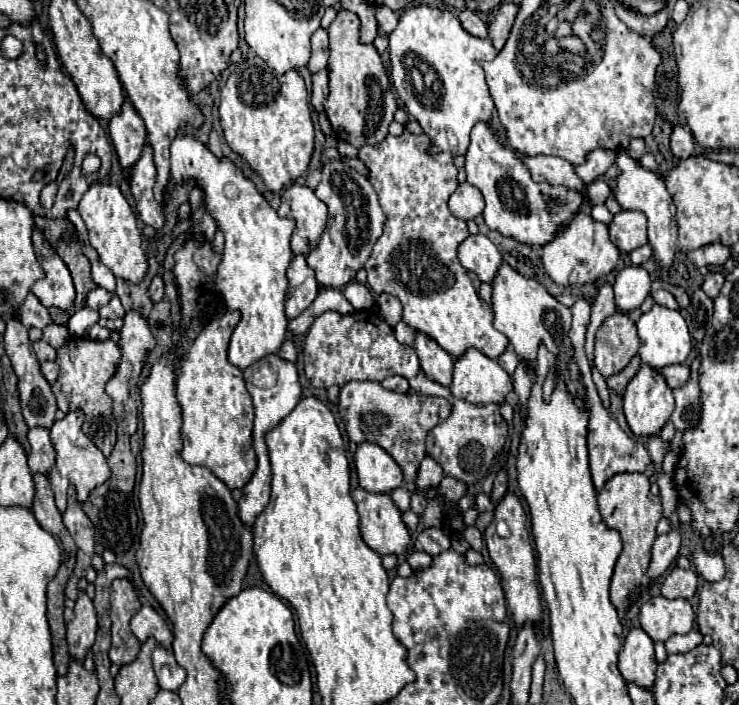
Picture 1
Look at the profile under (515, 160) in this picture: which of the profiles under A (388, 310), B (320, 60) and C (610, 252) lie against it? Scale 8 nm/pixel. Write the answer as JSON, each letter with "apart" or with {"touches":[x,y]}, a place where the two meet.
{"A":"apart","B":"apart","C":{"touches":[562,226]}}

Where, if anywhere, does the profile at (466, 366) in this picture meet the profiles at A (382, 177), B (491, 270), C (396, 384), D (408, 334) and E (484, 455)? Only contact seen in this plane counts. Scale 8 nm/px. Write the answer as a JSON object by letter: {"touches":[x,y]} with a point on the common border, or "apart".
{"A":{"touches":[479,351]},"B":"apart","C":"apart","D":"apart","E":{"touches":[470,401]}}

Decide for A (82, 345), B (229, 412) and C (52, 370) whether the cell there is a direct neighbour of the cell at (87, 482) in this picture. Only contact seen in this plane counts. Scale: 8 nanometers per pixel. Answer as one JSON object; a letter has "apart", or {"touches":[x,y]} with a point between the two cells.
{"A":{"touches":[85,433]},"B":"apart","C":"apart"}

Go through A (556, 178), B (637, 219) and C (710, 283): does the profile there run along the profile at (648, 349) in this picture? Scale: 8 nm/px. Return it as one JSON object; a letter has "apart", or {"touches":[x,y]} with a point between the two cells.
{"A":"apart","B":"apart","C":"apart"}

